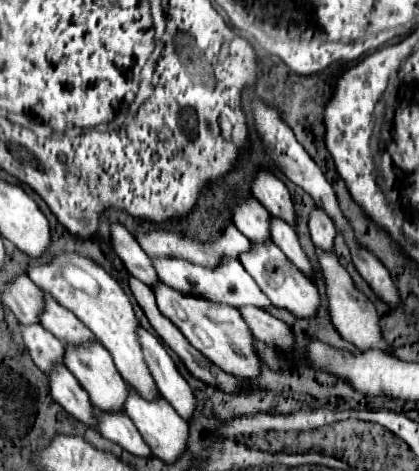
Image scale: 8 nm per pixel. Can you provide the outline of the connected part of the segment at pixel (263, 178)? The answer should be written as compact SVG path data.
M257 169L251 181L251 193L273 217L281 217L289 225L295 225L295 209L291 195L287 187L269 169Z

